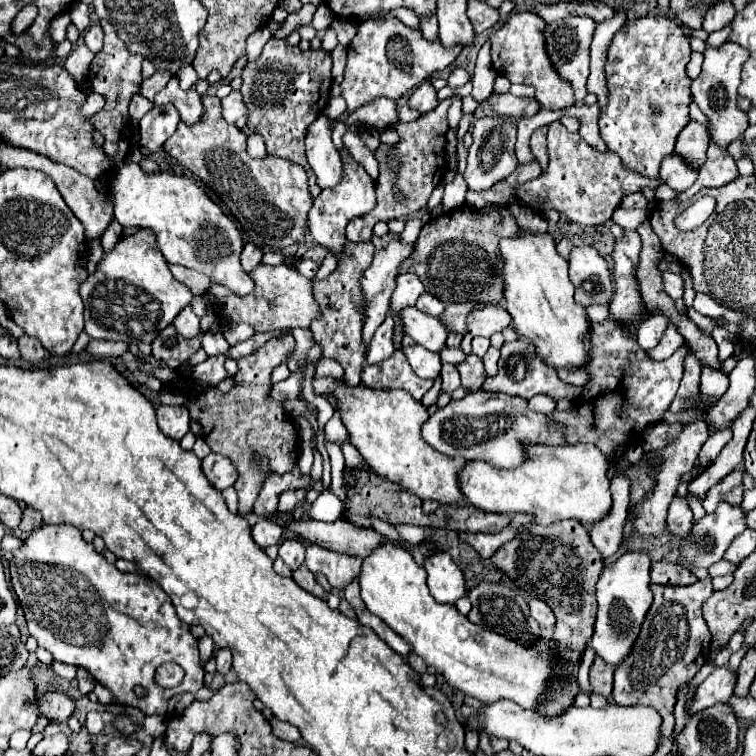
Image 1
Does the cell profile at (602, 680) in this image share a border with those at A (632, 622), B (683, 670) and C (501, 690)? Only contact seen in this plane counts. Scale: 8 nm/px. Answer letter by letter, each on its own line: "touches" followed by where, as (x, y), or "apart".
A: touches (605, 661)
B: touches (613, 681)
C: apart

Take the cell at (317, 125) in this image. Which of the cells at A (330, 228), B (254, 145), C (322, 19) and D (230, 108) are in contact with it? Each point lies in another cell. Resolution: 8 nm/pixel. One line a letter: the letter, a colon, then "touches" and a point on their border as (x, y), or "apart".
A: touches (341, 173)
B: apart
C: apart
D: apart

